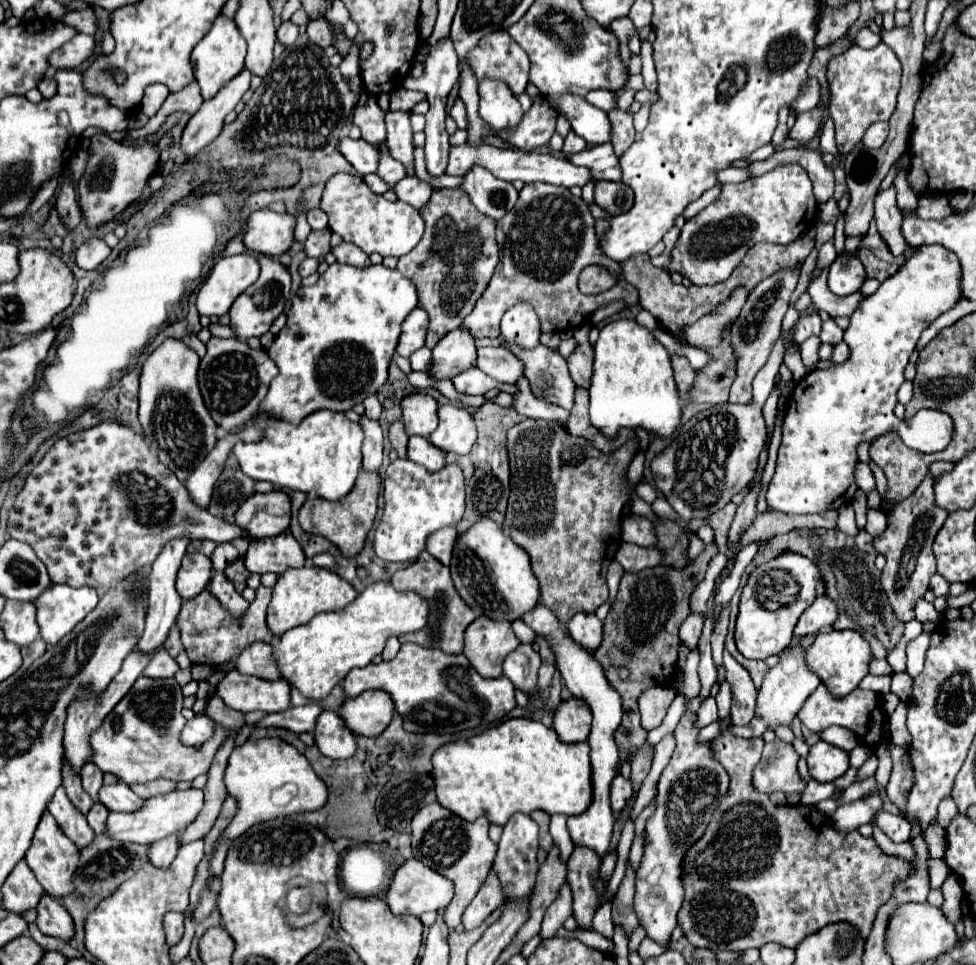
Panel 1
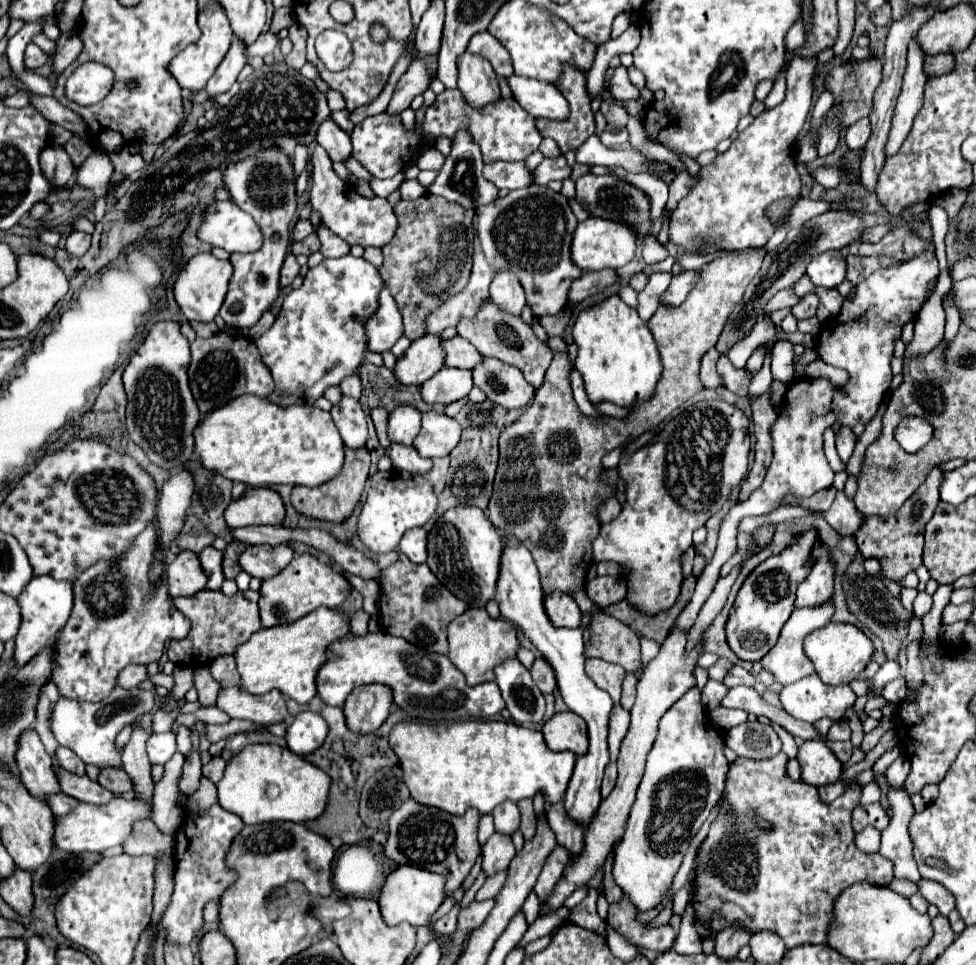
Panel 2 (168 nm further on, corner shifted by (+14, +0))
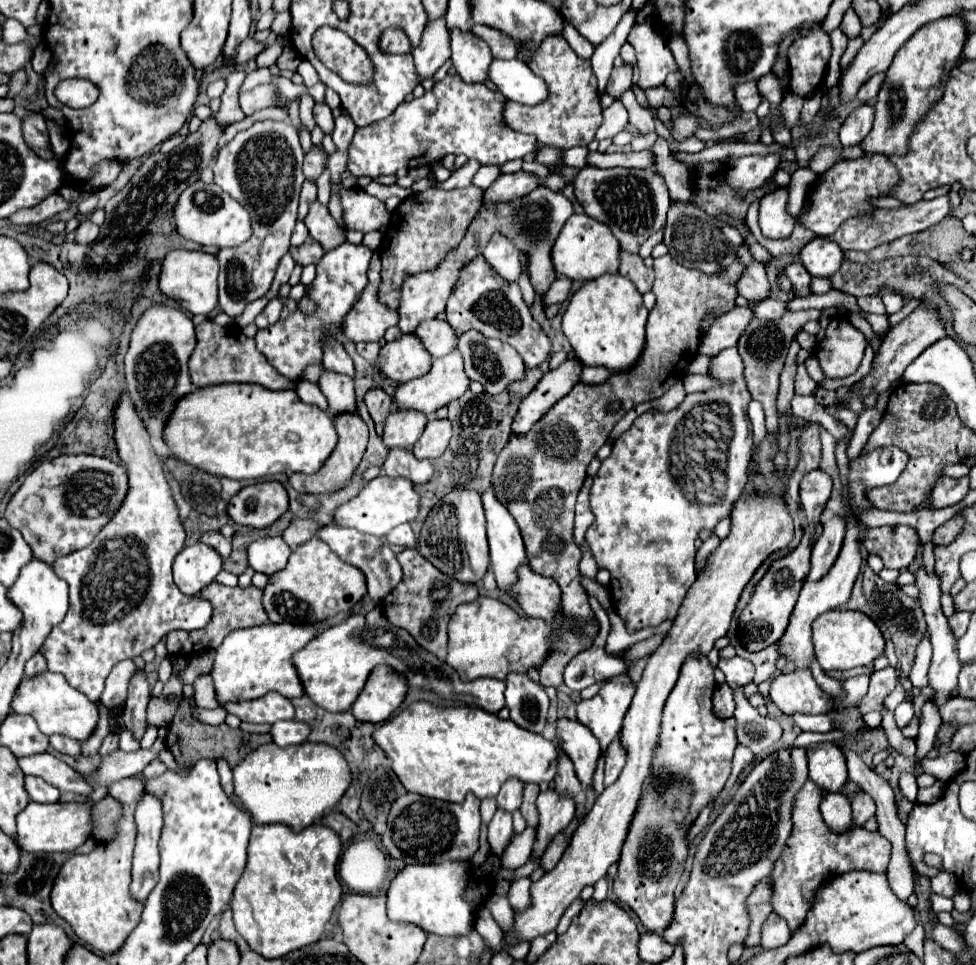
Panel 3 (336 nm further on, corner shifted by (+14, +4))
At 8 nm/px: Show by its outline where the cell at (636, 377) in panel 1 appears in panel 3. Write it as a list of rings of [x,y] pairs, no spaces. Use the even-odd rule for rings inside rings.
[[[602,274],[580,286],[562,316],[562,330],[576,356],[586,366],[606,366],[610,372],[622,372],[636,364],[646,336],[648,308],[642,304],[638,288],[622,274]]]

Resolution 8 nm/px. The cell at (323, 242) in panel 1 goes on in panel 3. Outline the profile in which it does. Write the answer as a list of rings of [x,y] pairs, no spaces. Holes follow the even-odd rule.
[[[308,238],[302,246],[290,248],[290,254],[292,254],[296,264],[308,266],[308,264],[316,264],[324,256],[324,250],[322,250],[322,246],[314,238]]]

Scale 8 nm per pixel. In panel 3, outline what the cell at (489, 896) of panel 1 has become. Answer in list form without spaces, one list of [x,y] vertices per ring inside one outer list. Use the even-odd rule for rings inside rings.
[[[498,808],[488,824],[488,840],[494,854],[500,854],[512,836],[512,814]]]

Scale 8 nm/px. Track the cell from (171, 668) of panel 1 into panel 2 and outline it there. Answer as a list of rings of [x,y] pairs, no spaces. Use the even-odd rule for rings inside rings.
[[[136,664],[136,666],[128,666],[128,668],[124,668],[124,672],[120,672],[118,686],[122,686],[122,688],[136,688],[144,680],[148,680],[148,670],[146,670],[146,666]]]

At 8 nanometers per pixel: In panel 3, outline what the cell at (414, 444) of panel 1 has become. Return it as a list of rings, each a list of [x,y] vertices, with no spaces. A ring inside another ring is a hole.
[[[394,448],[388,452],[384,472],[390,478],[406,478],[412,484],[426,484],[432,478],[432,464],[428,460],[416,460],[408,450]]]

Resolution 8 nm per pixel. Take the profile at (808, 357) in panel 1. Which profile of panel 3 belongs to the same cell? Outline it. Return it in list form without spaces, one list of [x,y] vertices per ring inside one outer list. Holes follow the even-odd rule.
[[[766,299],[758,303],[754,316],[760,319],[777,320],[788,312],[788,302]]]

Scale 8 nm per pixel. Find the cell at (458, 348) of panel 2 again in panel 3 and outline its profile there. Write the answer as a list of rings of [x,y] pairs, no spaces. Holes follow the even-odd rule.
[[[424,320],[416,326],[414,334],[422,340],[424,348],[430,352],[432,358],[440,358],[458,344],[458,336],[452,330],[452,326],[444,320]]]

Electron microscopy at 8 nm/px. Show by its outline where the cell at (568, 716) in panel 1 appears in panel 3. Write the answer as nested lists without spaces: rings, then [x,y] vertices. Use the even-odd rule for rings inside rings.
[[[558,720],[556,740],[560,740],[560,748],[564,748],[574,762],[574,770],[580,784],[584,788],[592,786],[596,762],[602,754],[596,736],[578,720]]]

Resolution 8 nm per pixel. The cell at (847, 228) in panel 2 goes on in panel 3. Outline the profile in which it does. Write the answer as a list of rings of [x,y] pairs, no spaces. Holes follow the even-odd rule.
[[[940,196],[934,200],[920,200],[916,204],[898,208],[898,210],[880,210],[874,214],[874,220],[864,220],[864,218],[852,218],[836,232],[836,236],[830,236],[828,240],[834,240],[842,250],[872,250],[884,242],[892,242],[900,236],[912,234],[912,232],[922,232],[930,228],[932,224],[938,224],[946,214],[950,212],[950,196]]]

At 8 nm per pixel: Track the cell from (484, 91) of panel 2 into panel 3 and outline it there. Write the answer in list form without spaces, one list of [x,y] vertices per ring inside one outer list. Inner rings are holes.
[[[454,28],[450,30],[450,48],[454,56],[454,68],[464,80],[484,82],[488,78],[492,52],[484,40],[480,40],[472,32],[462,32]]]

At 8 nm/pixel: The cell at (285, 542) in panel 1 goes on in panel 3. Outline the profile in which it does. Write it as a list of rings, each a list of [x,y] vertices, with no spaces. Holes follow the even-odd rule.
[[[278,536],[278,538],[260,538],[250,544],[248,548],[248,560],[250,566],[256,572],[262,572],[266,576],[282,570],[288,564],[290,546]]]

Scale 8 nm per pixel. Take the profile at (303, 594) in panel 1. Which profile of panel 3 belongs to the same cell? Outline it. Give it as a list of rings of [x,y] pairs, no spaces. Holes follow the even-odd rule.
[[[318,538],[308,540],[290,554],[284,570],[270,576],[264,588],[264,610],[270,622],[316,624],[334,618],[340,612],[350,612],[366,594],[366,578],[360,570],[338,558],[328,544]]]

